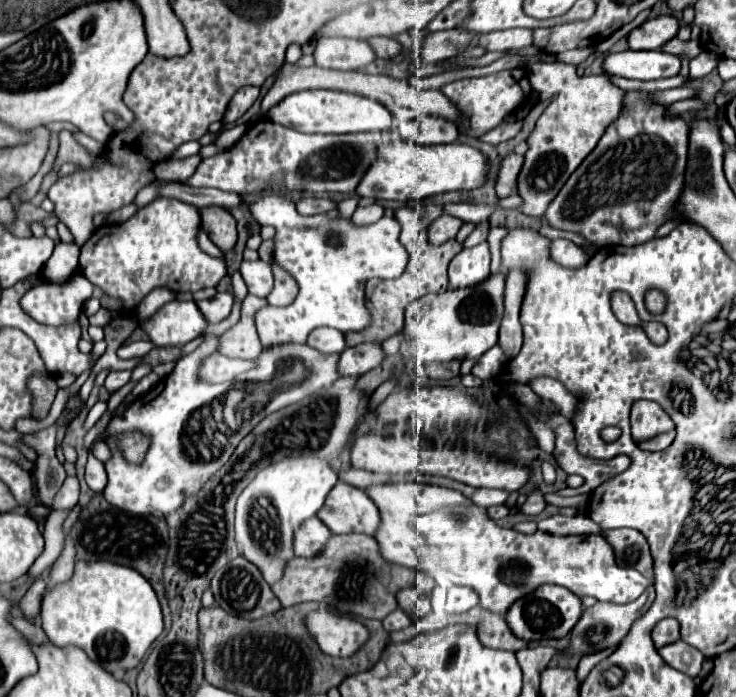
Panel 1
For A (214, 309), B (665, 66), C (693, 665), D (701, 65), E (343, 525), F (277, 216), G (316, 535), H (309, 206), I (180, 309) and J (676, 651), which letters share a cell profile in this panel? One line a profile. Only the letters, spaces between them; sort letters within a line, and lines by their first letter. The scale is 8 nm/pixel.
A
B
C J
D
E
F
G
H
I

